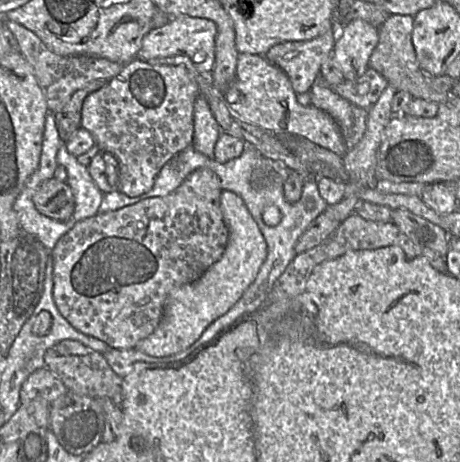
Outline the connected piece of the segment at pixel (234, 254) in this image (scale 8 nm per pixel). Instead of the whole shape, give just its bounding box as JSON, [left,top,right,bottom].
[135,190,267,357]

